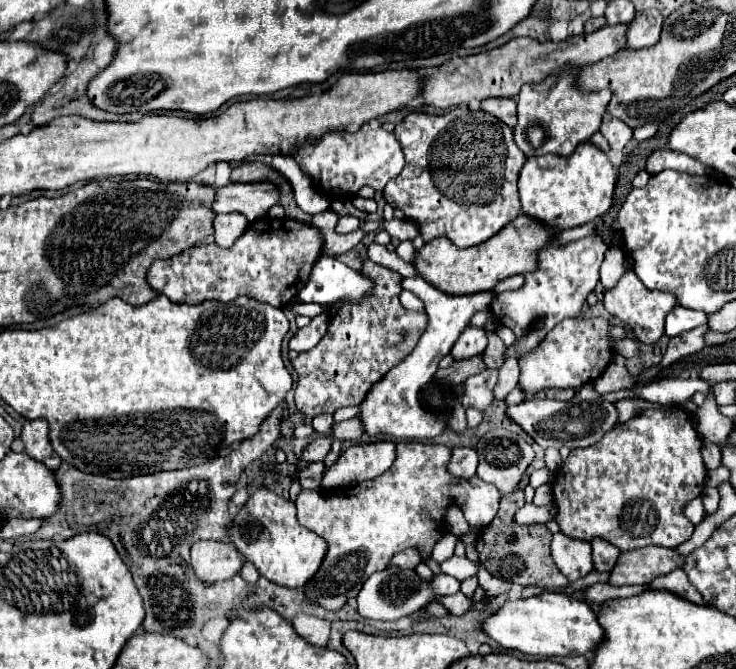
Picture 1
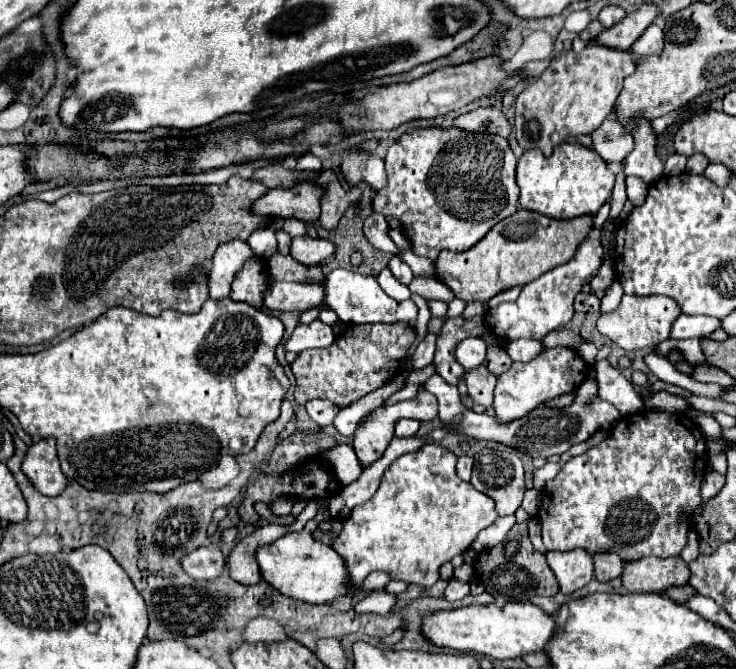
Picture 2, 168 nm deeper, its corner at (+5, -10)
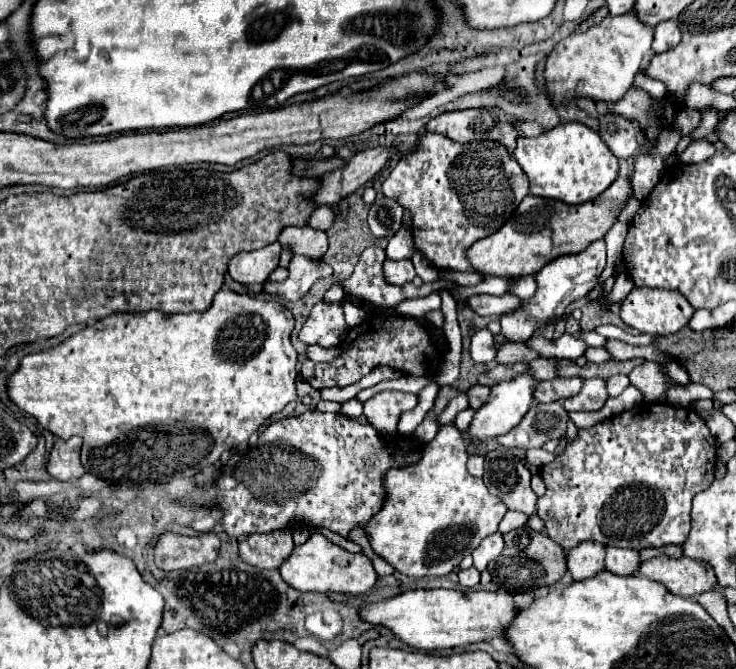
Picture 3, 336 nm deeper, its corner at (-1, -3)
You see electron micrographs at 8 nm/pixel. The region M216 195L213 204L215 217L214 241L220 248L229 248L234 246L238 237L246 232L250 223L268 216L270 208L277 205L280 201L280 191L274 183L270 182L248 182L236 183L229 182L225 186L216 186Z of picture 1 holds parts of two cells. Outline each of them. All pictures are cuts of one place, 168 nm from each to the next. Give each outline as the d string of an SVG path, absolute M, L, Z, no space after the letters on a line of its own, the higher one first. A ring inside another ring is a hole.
M229 182L225 186L216 186L216 195L213 204L214 214L241 213L249 223L268 216L270 208L280 201L280 191L270 182Z
M241 213L217 214L213 223L216 245L220 248L233 247L249 225L248 219Z

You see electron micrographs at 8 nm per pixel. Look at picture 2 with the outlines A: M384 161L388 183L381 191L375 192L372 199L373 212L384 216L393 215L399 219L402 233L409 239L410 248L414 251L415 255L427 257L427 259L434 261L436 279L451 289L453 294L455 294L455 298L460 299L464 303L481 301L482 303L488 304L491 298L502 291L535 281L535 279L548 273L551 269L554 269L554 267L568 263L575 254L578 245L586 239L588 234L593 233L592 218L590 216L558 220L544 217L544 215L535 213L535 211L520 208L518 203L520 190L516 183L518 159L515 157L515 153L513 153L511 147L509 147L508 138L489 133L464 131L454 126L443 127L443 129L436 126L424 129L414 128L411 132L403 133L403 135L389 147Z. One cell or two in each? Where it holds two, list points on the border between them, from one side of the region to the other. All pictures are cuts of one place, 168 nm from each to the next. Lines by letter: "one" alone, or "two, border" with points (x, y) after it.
A: two, border (519, 207), (514, 213), (502, 218), (473, 246), (462, 251), (444, 249), (434, 262)

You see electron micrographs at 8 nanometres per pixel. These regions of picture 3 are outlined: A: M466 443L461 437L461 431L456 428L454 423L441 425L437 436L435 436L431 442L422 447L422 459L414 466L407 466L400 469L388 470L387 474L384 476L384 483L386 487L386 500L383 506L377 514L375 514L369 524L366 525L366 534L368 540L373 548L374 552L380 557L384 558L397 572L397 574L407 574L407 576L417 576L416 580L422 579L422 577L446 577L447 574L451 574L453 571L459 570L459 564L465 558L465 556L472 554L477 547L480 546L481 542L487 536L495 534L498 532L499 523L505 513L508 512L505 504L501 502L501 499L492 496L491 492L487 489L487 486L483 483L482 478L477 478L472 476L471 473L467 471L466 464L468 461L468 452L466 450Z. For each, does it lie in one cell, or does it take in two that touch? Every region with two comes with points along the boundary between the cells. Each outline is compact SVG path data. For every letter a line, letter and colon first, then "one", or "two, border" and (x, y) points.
A: one

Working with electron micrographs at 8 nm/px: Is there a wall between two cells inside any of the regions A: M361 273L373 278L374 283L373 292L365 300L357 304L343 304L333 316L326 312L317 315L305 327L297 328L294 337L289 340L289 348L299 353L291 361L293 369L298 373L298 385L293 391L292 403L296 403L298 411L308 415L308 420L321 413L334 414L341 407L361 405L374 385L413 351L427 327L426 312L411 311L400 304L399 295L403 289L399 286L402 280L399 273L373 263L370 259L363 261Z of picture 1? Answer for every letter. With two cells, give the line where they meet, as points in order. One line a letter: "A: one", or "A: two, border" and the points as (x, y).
A: two, border (331, 316), (328, 327), (319, 341), (308, 350), (299, 353)

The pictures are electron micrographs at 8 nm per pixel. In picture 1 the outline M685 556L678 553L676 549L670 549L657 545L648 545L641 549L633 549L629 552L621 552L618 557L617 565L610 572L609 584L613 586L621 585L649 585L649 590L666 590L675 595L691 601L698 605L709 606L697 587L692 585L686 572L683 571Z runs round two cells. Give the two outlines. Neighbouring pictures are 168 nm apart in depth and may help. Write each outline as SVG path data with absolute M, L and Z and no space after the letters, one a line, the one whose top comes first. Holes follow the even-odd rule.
M648 545L641 549L621 552L617 565L610 572L609 584L649 585L656 580L656 577L683 568L684 565L685 556L678 553L676 549Z
M683 568L675 569L675 571L666 573L666 575L656 577L654 582L649 583L649 590L671 591L675 595L692 603L709 606L709 603L705 601L702 594L698 592L697 587L692 585Z

